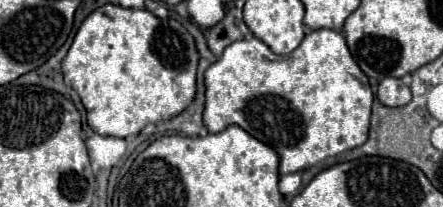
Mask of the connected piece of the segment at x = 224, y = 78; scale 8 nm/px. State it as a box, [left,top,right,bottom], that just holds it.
[203,30,373,174]

